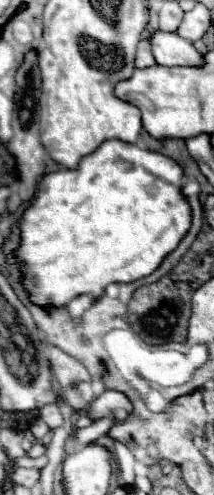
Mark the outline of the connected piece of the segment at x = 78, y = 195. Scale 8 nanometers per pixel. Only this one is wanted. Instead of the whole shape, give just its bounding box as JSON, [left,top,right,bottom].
[18,141,192,305]

